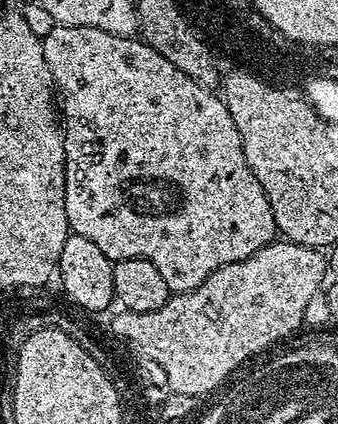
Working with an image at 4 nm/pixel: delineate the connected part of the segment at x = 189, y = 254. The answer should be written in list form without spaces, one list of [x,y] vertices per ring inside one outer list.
[[[57,23],[49,26],[51,29],[44,33],[42,37],[42,46],[44,47],[44,59],[48,59],[48,71],[52,71],[54,76],[54,84],[56,86],[57,96],[60,98],[60,117],[64,122],[64,151],[66,152],[66,210],[68,211],[68,223],[70,224],[71,234],[89,239],[93,245],[100,247],[100,251],[104,255],[108,255],[108,259],[112,263],[119,261],[147,261],[152,263],[152,267],[156,267],[158,276],[166,281],[167,290],[171,294],[190,293],[193,289],[204,284],[211,275],[220,267],[224,267],[228,263],[236,263],[243,261],[249,257],[253,257],[256,251],[260,251],[265,245],[275,240],[278,233],[276,219],[272,215],[272,207],[268,203],[268,195],[264,195],[264,187],[260,187],[260,183],[256,179],[256,175],[252,175],[252,167],[248,167],[248,159],[244,159],[244,147],[239,135],[234,133],[233,126],[229,125],[228,119],[224,119],[222,112],[214,107],[214,97],[211,97],[211,91],[203,91],[200,83],[196,83],[196,79],[192,79],[192,75],[184,75],[184,71],[180,71],[180,67],[172,67],[172,63],[168,63],[168,59],[164,55],[160,55],[160,51],[156,51],[152,46],[146,44],[145,41],[137,36],[121,37],[120,35],[112,35],[108,31],[100,31],[96,27],[84,27],[83,25],[59,25]]]

